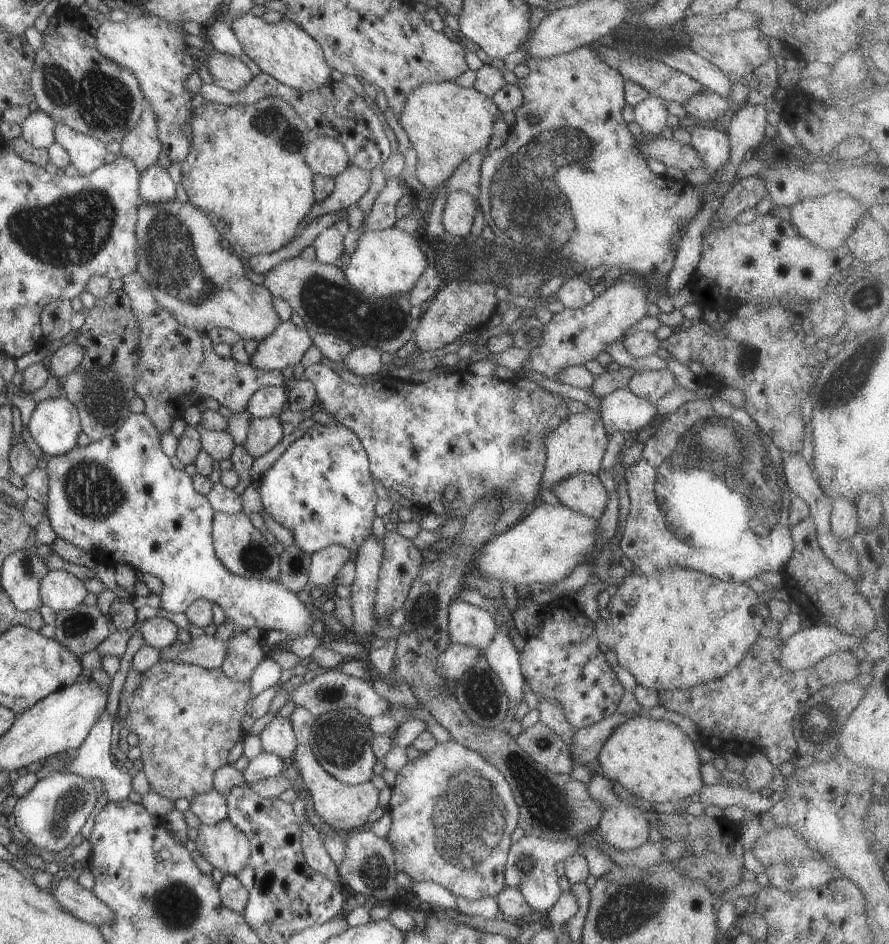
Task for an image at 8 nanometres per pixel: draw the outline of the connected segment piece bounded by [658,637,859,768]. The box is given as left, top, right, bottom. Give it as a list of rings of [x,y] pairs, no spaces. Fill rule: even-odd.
[[[759,637],[745,652],[743,659],[724,676],[709,680],[705,684],[695,684],[693,688],[660,692],[658,694],[658,704],[667,711],[689,718],[697,727],[697,741],[703,748],[708,749],[715,755],[722,756],[725,753],[731,753],[746,758],[757,751],[765,754],[774,768],[785,761],[794,760],[797,756],[798,747],[792,734],[791,724],[799,712],[801,704],[823,686],[855,680],[859,675],[858,662],[850,651],[841,650],[817,660],[809,668],[789,672],[777,664],[781,646],[781,640]]]

